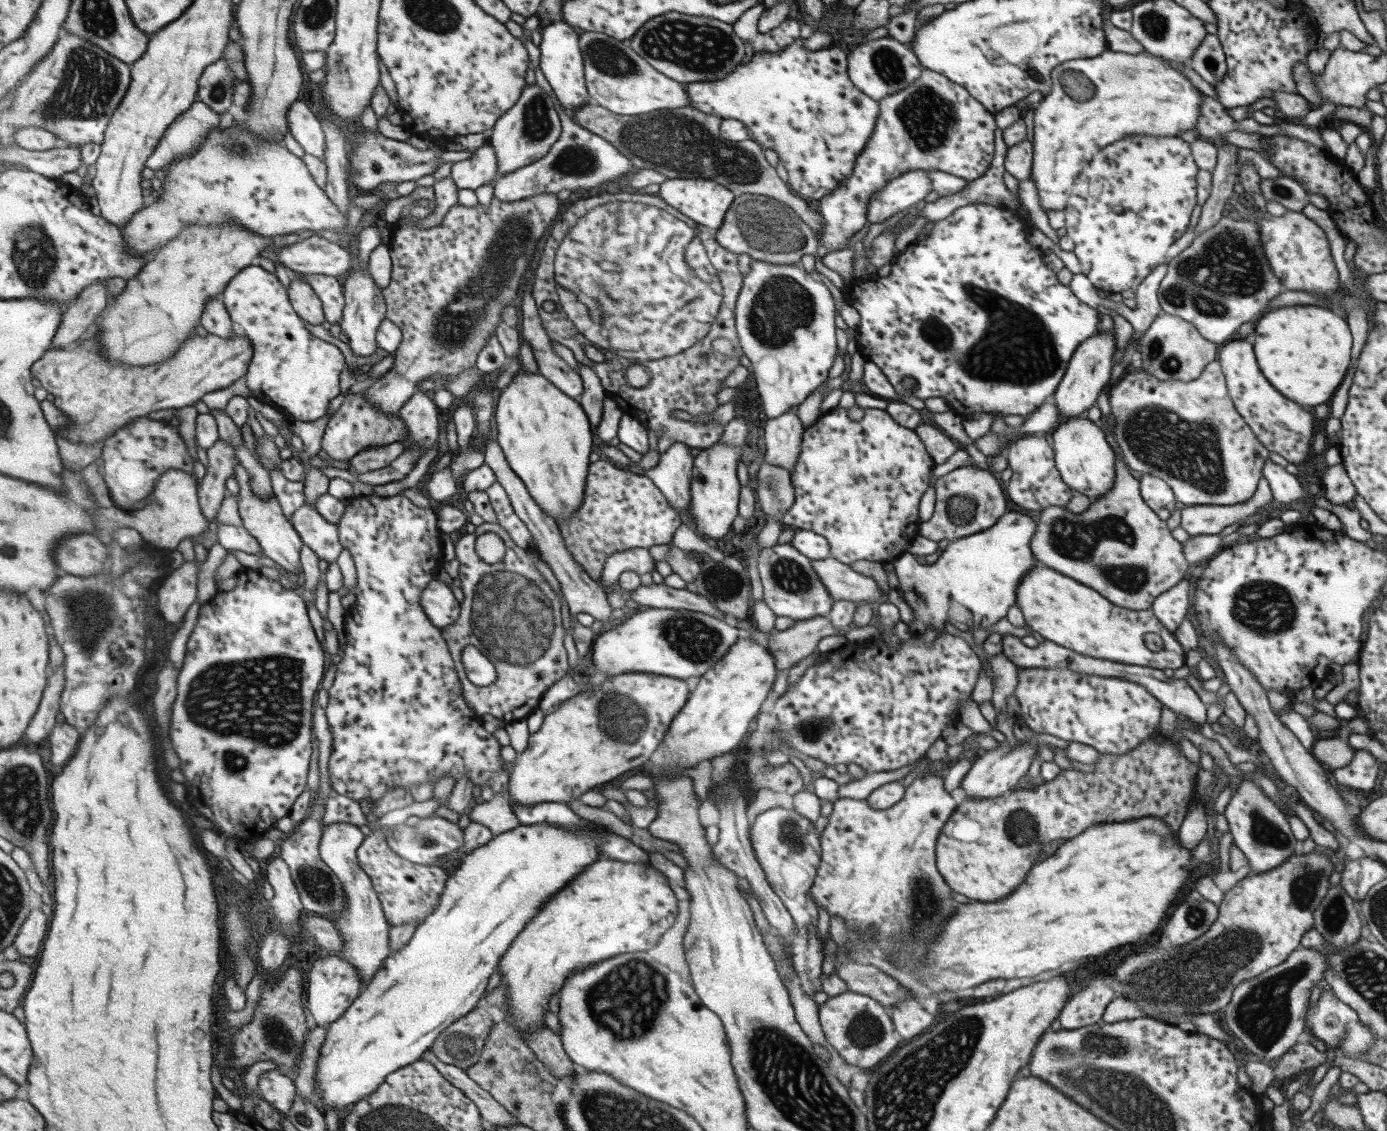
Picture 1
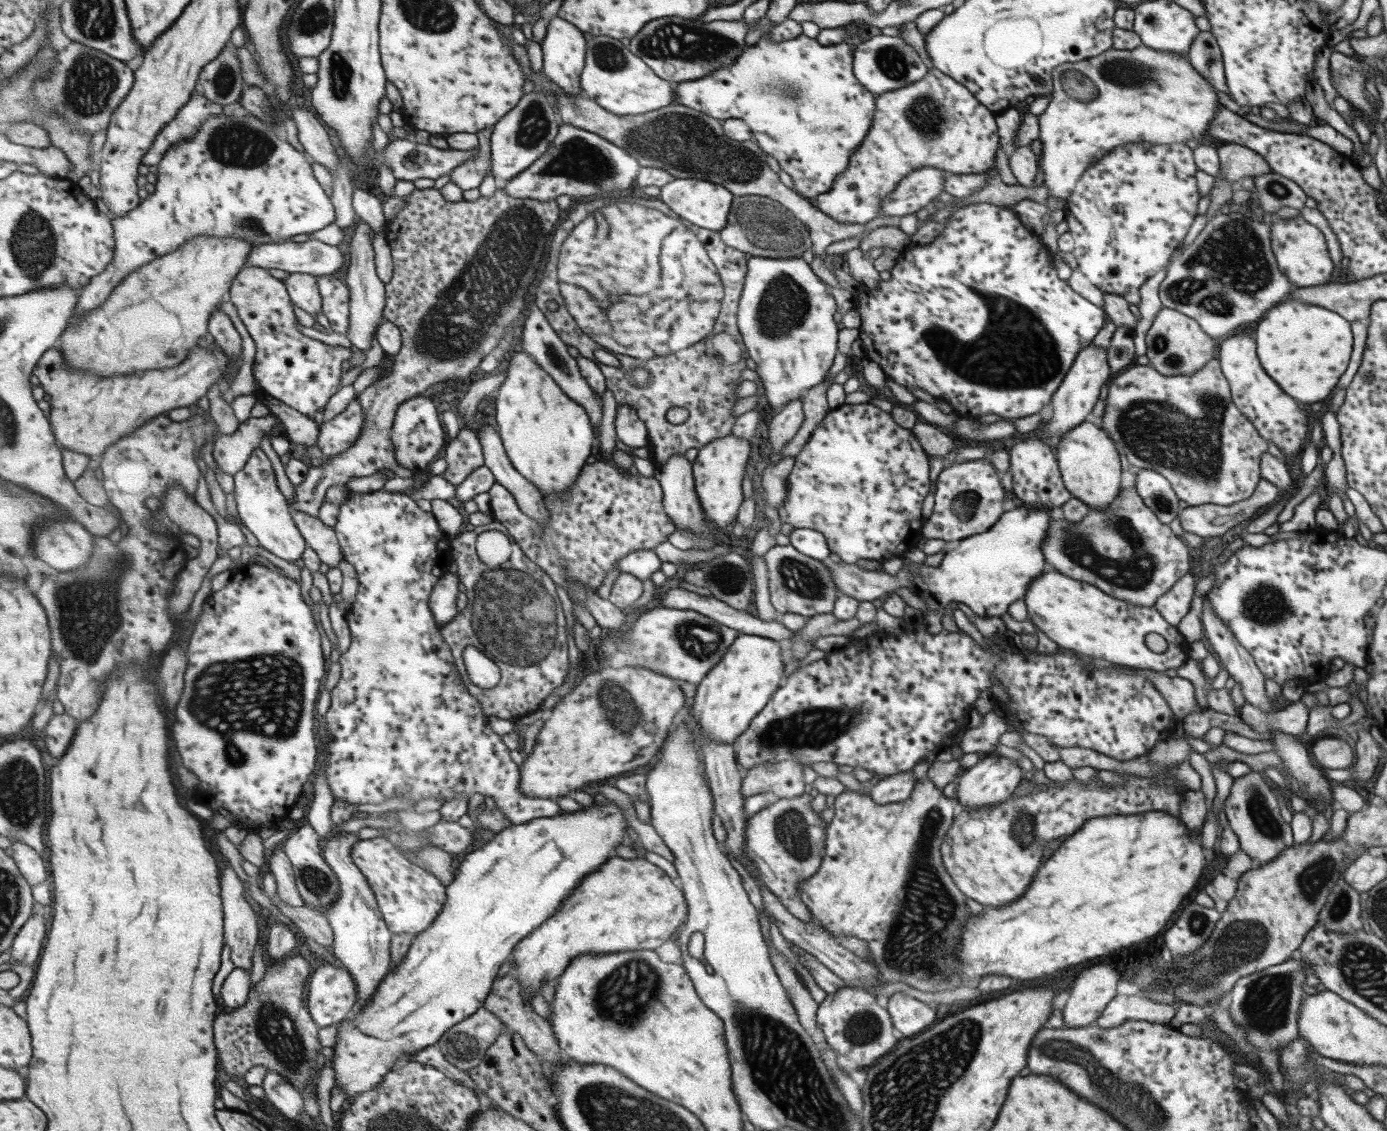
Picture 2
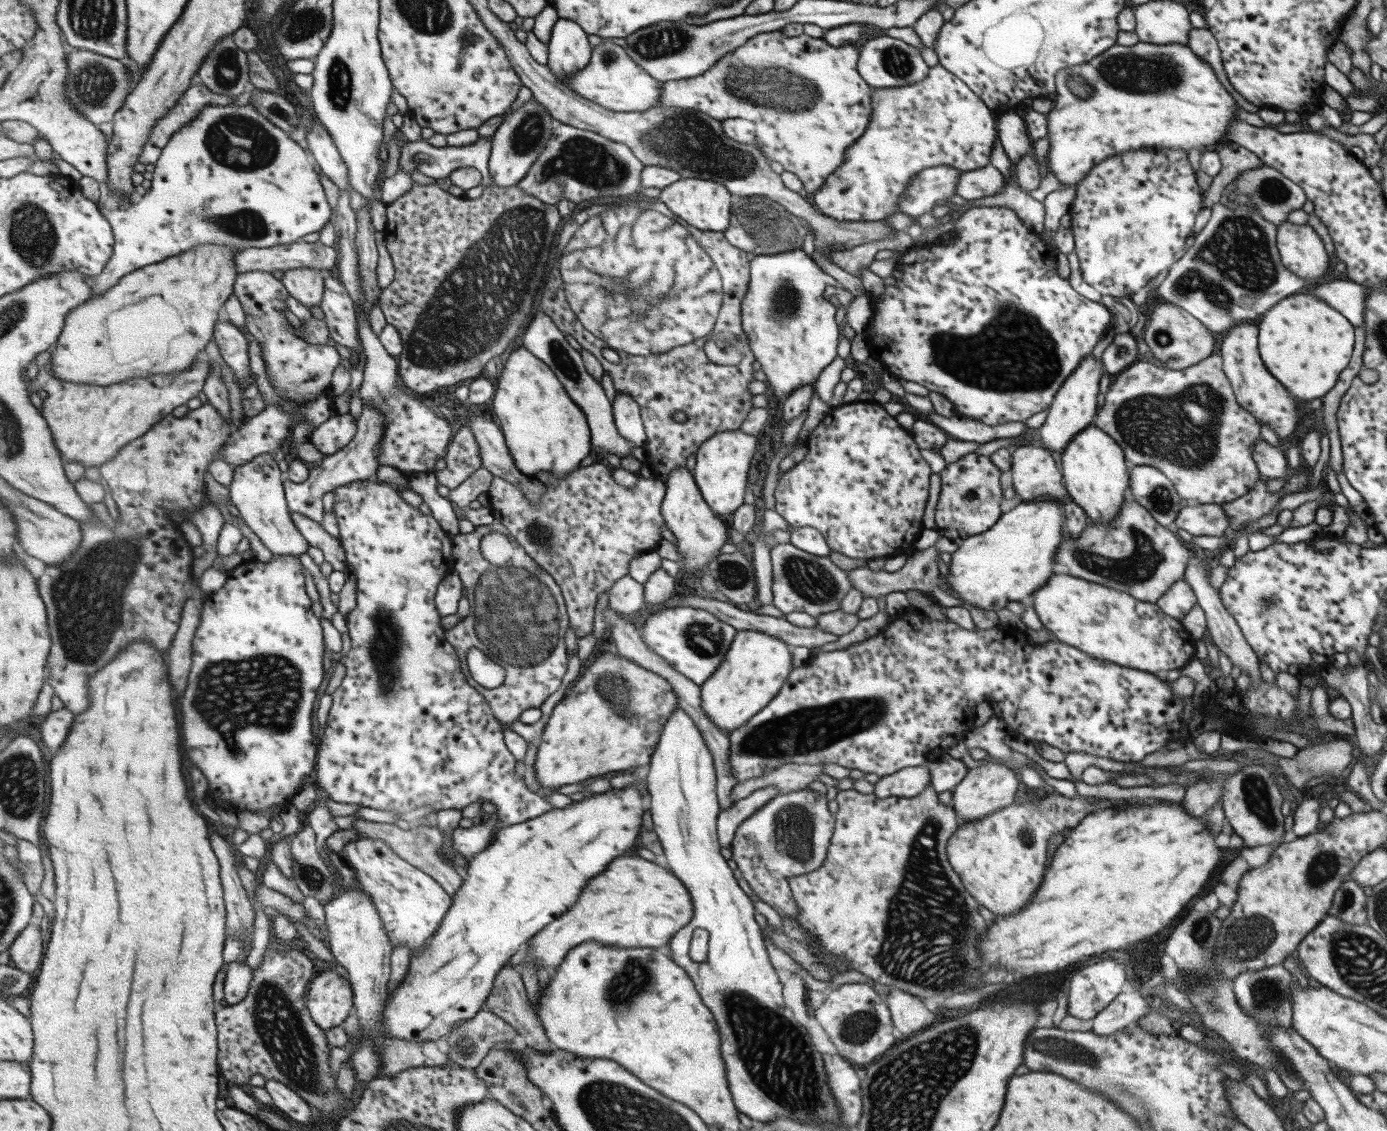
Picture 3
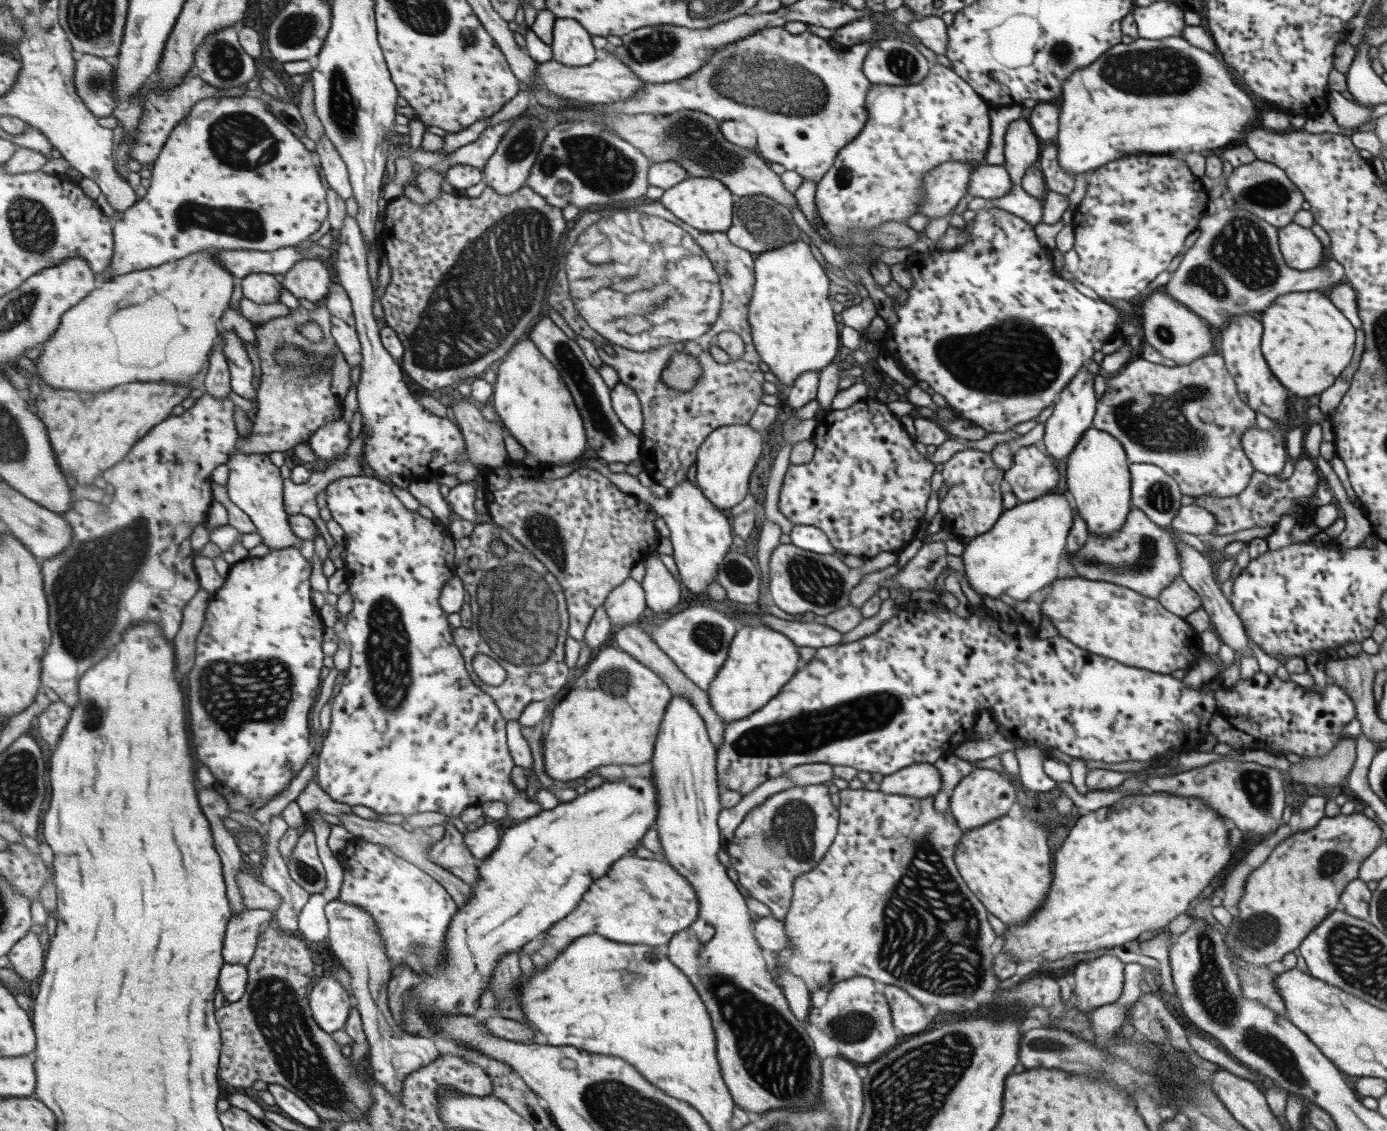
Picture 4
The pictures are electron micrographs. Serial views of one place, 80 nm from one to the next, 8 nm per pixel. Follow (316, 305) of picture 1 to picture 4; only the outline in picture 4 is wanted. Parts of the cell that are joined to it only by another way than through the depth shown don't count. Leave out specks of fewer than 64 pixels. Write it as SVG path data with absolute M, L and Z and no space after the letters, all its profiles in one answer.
M301 259L284 276L284 288L297 298L313 303L329 294L332 285L333 265L321 259Z

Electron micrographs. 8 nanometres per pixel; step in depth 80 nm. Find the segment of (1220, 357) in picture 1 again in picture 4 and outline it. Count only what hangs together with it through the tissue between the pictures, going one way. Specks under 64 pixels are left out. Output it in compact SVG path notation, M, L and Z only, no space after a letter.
M1245 313L1236 317L1229 317L1219 334L1220 357L1223 359L1227 372L1233 377L1237 394L1241 400L1252 408L1256 414L1262 414L1277 426L1287 424L1287 390L1273 378L1265 360L1259 352L1259 336L1261 336L1261 322L1255 314Z

